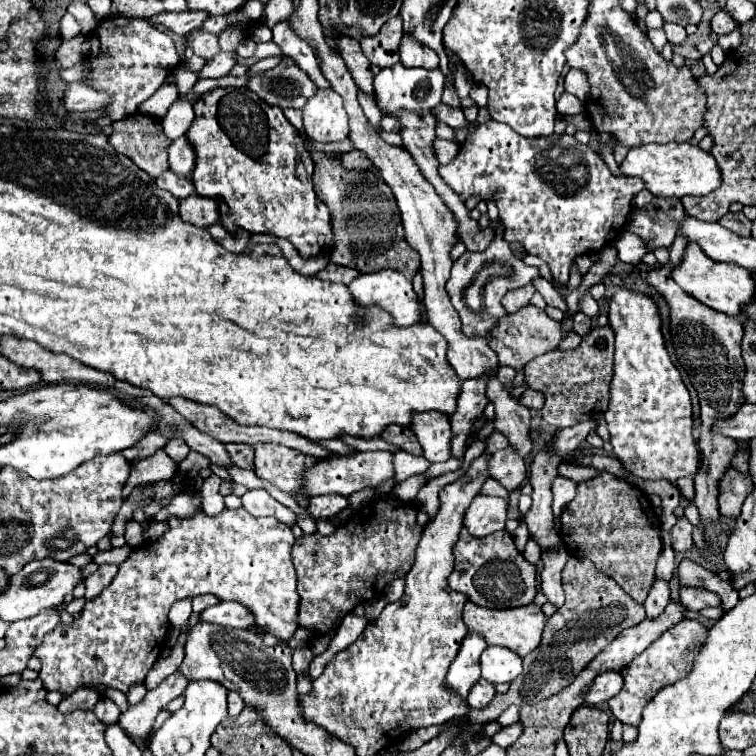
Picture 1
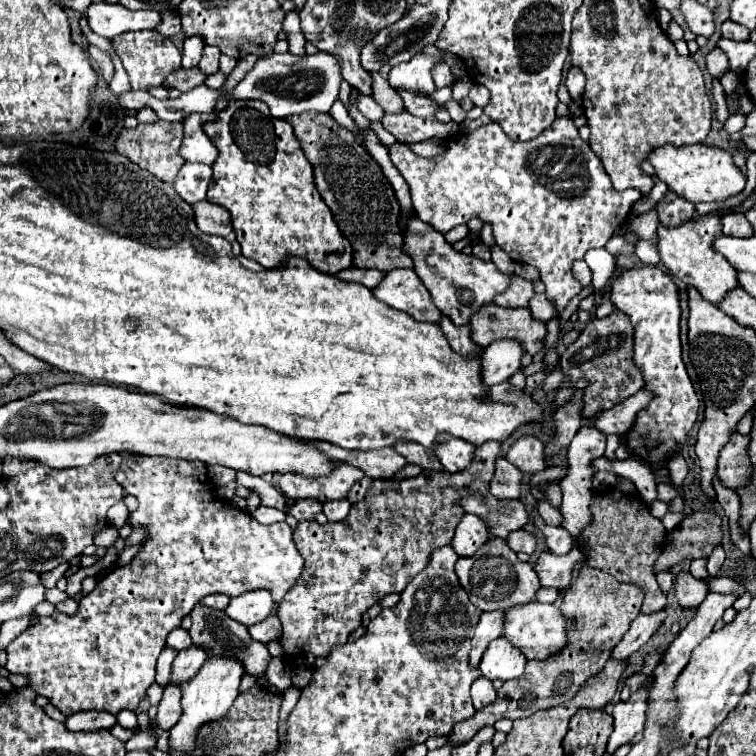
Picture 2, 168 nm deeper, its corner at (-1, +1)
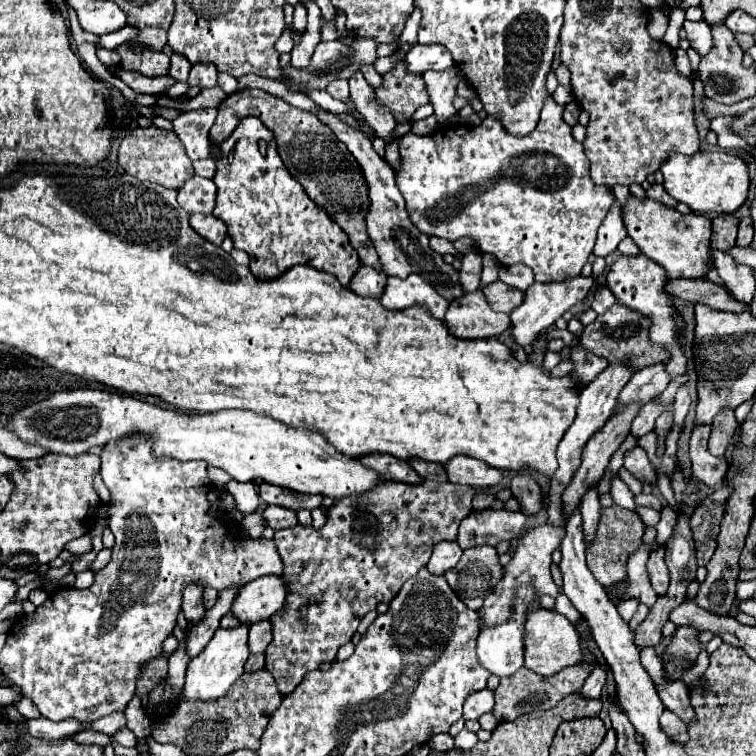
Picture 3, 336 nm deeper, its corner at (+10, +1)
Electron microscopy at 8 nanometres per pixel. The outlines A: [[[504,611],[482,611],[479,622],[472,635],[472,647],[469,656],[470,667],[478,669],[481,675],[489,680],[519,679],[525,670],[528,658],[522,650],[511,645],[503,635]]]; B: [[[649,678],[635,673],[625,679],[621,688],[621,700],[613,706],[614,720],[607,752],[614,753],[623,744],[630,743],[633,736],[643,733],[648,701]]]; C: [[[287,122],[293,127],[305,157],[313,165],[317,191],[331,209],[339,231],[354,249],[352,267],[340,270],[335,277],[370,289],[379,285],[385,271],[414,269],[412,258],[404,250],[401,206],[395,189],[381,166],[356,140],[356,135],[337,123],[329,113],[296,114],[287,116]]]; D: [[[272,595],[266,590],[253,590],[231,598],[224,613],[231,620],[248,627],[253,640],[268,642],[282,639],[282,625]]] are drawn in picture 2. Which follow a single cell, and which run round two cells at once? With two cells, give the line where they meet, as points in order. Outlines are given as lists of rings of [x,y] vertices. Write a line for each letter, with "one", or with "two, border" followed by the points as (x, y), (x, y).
A: two, border (501, 637), (497, 637), (484, 650), (480, 657), (478, 668)
B: two, border (648, 682), (643, 682), (627, 699), (621, 700)
C: two, border (352, 267), (371, 267), (383, 272)
D: two, border (274, 612), (260, 621), (247, 626)

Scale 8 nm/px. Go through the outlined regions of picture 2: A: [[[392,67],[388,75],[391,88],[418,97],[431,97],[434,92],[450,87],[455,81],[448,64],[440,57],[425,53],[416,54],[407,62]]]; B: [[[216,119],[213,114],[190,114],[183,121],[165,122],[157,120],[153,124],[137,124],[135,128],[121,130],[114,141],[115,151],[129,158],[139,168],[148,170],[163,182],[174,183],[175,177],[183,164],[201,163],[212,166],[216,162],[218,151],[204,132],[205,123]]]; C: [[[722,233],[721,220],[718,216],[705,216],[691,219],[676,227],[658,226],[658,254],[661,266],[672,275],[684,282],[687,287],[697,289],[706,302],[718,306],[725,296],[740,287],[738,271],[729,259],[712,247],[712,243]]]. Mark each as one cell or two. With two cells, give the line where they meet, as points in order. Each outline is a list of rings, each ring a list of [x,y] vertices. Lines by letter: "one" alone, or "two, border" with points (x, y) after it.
A: two, border (440, 59), (431, 68), (430, 73), (434, 84), (439, 89)
B: two, border (182, 121), (183, 134), (178, 154), (186, 162)
C: one

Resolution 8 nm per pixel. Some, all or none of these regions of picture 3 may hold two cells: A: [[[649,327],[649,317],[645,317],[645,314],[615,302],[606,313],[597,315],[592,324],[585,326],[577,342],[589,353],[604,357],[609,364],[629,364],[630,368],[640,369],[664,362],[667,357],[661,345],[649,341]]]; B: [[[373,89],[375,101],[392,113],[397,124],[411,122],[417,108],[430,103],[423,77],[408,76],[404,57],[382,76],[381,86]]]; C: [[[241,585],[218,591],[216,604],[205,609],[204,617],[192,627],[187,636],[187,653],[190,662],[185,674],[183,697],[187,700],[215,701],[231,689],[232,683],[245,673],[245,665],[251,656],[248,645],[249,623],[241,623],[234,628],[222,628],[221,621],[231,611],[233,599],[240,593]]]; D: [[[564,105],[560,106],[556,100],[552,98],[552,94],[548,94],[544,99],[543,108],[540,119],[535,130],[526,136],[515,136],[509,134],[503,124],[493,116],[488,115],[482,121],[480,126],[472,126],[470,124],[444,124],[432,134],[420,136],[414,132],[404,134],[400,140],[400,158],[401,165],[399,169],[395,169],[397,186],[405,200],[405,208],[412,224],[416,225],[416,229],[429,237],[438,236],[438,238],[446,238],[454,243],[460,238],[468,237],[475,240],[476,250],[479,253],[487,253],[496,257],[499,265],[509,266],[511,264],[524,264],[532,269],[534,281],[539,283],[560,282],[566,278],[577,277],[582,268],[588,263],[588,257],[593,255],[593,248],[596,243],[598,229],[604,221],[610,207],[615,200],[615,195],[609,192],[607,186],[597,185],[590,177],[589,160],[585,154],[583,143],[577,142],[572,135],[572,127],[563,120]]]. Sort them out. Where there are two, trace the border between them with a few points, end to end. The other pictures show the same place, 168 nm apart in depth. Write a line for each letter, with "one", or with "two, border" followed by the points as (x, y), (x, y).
A: one
B: one
C: two, border (220, 626), (206, 645), (190, 659)
D: one

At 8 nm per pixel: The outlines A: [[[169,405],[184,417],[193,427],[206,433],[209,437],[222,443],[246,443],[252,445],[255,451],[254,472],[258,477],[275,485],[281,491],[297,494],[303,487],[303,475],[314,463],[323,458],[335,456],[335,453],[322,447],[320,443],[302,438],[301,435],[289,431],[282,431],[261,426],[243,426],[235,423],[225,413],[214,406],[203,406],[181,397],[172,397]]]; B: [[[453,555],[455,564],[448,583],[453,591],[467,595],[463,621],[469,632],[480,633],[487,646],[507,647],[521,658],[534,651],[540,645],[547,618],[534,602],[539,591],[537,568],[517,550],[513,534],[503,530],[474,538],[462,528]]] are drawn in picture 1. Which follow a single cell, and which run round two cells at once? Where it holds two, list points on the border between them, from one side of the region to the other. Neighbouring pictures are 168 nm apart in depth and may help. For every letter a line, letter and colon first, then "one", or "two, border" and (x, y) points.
A: two, border (253, 446), (257, 442), (281, 443), (300, 450), (305, 454), (315, 456), (320, 460)
B: two, border (469, 600), (480, 606), (498, 608), (510, 608), (533, 602)

